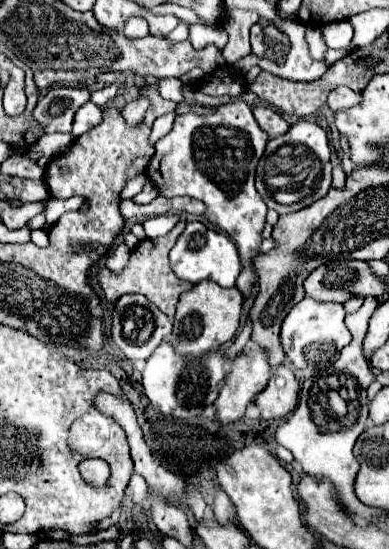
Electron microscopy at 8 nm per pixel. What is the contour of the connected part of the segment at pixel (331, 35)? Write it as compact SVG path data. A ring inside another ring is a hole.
M338 21L338 23L328 23L326 27L322 27L322 35L330 49L347 50L352 41L354 29L348 21Z

